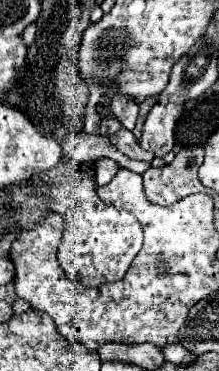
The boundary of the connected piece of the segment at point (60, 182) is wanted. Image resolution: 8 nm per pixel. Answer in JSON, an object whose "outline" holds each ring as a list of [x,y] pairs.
{"outline":[[[63,155],[57,167],[45,171],[45,175],[37,175],[29,185],[37,189],[37,195],[49,195],[49,209],[63,215],[67,221],[63,243],[59,245],[59,265],[69,279],[97,287],[101,283],[113,283],[127,273],[133,257],[141,249],[143,229],[131,213],[101,203],[95,179],[83,171],[83,161]]]}

